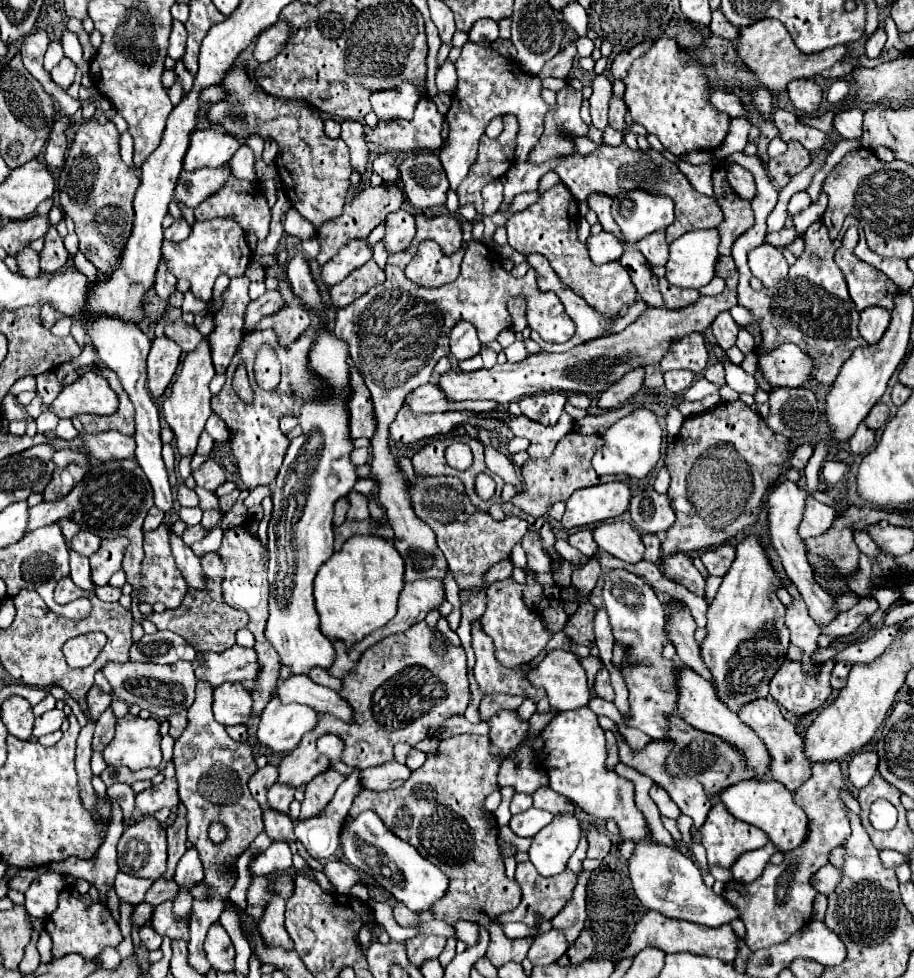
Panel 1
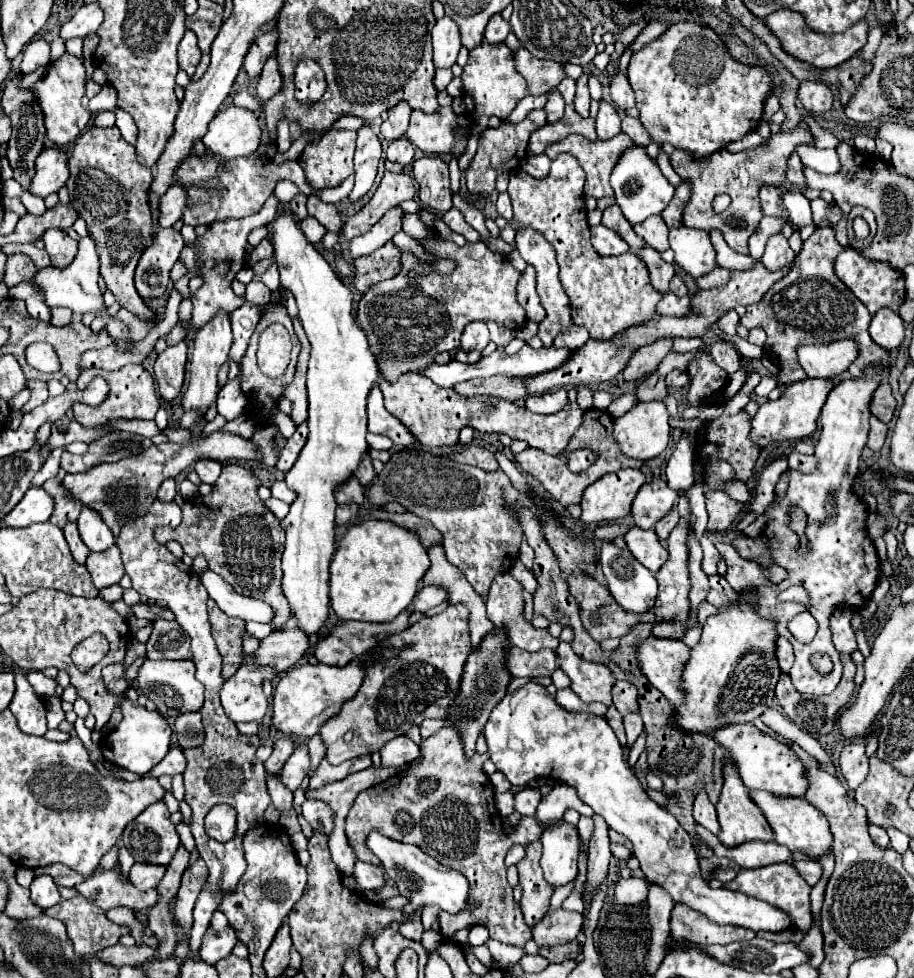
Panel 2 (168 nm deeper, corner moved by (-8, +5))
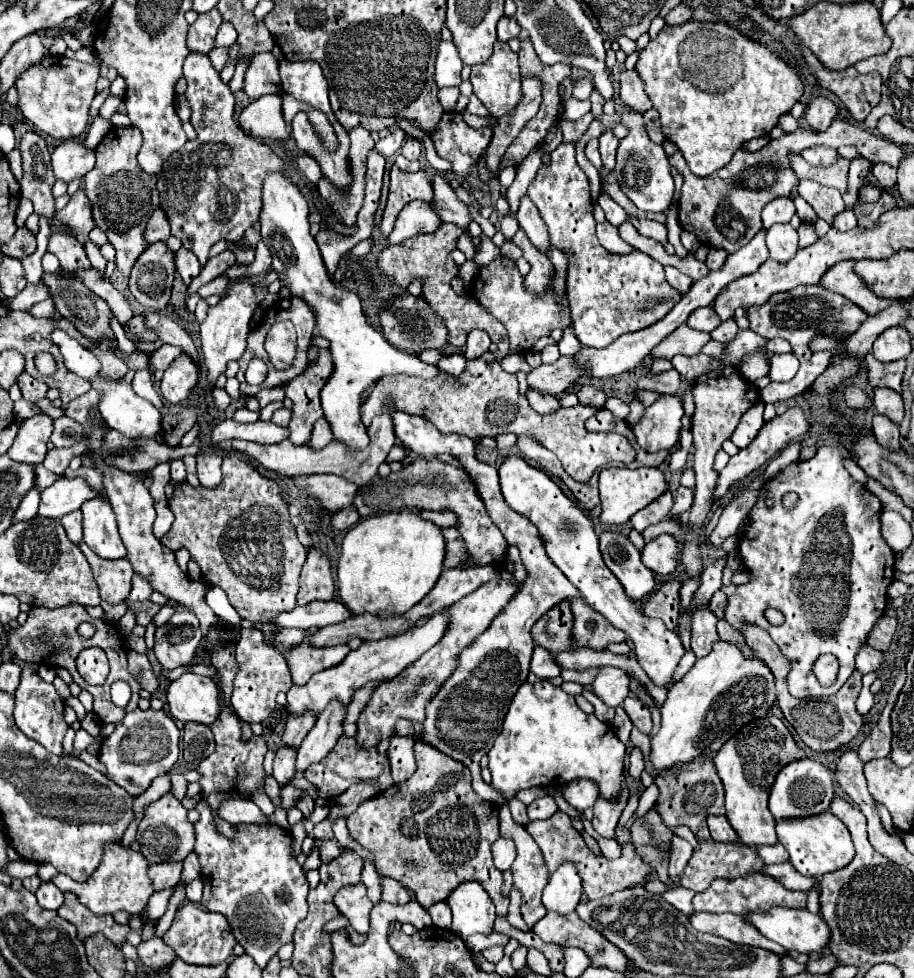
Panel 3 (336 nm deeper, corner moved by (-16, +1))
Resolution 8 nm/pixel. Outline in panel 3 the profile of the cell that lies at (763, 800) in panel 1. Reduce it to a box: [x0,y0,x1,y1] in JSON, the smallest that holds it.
[776,812,854,878]

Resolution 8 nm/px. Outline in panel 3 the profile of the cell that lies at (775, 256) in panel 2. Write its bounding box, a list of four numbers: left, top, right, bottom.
[766,224,798,262]

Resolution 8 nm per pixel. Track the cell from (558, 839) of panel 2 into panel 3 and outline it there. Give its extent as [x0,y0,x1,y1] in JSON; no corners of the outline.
[542,862,582,916]

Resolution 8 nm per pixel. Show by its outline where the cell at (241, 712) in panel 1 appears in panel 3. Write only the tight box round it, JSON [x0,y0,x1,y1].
[232,628,292,724]

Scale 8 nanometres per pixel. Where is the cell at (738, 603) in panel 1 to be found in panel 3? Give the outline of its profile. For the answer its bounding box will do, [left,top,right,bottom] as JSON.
[648,642,774,776]

